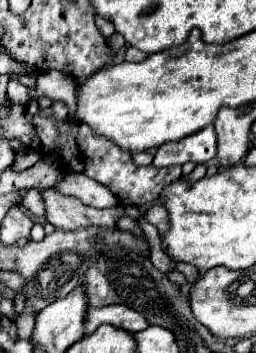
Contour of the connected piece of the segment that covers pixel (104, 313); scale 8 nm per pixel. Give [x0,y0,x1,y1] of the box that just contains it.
[85,305,149,335]

